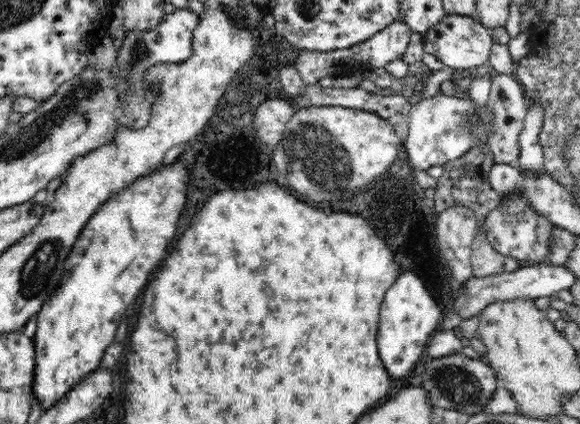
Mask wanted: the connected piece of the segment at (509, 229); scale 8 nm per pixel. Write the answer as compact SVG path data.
M516 191L501 197L500 203L485 217L481 229L492 249L526 267L546 264L552 249L554 227L548 217L532 206L525 191Z

